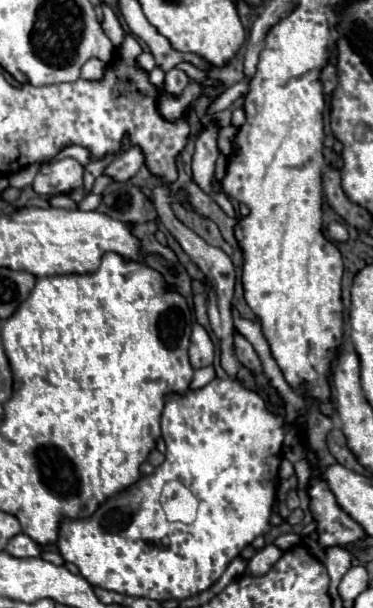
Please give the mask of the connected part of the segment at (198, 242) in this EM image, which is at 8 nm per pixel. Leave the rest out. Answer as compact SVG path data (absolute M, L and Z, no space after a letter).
M156 187L152 191L154 195L154 207L158 211L158 217L162 221L162 225L170 231L170 235L180 243L180 247L184 249L184 253L200 267L200 271L204 273L208 285L210 285L210 293L208 293L208 317L210 317L210 325L212 325L212 331L216 333L216 337L222 341L222 367L224 371L230 375L230 377L236 377L236 371L240 367L236 355L234 355L234 345L232 345L232 335L234 335L234 323L232 323L232 315L230 315L230 301L232 301L232 295L234 295L234 281L236 281L236 275L234 275L234 265L230 261L230 257L222 251L222 249L216 249L216 247L210 247L204 239L200 239L192 229L188 229L186 225L182 225L172 209L170 209L170 195L166 191L166 187Z

